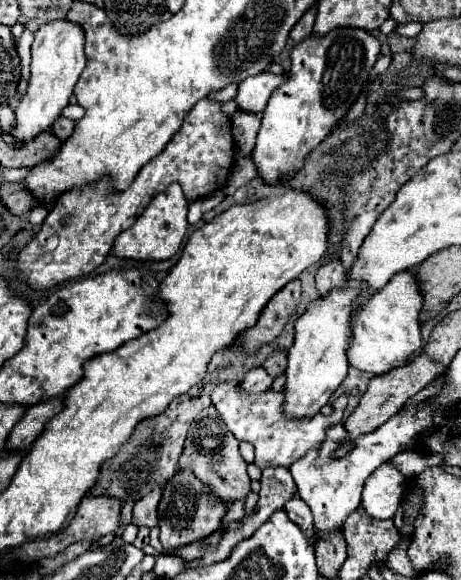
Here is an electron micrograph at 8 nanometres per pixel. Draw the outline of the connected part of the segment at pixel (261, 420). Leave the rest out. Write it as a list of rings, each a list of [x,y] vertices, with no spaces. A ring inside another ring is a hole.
[[[220,381],[212,391],[212,405],[218,409],[226,427],[234,433],[238,441],[248,441],[256,447],[254,463],[260,469],[266,469],[266,467],[290,467],[308,449],[322,445],[322,441],[326,439],[326,427],[342,419],[342,411],[346,409],[346,397],[338,397],[332,403],[334,411],[330,417],[316,413],[312,417],[294,419],[284,413],[284,391],[268,389],[264,393],[246,393],[242,391],[240,383]],[[268,419],[272,419],[272,423],[268,423]]]

